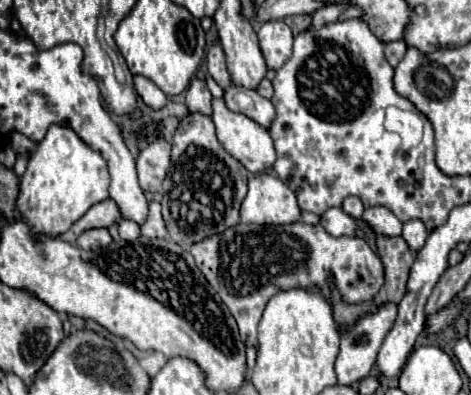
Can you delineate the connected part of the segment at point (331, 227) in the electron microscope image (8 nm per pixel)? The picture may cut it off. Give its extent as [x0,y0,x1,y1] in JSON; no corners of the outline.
[320,208,364,236]

